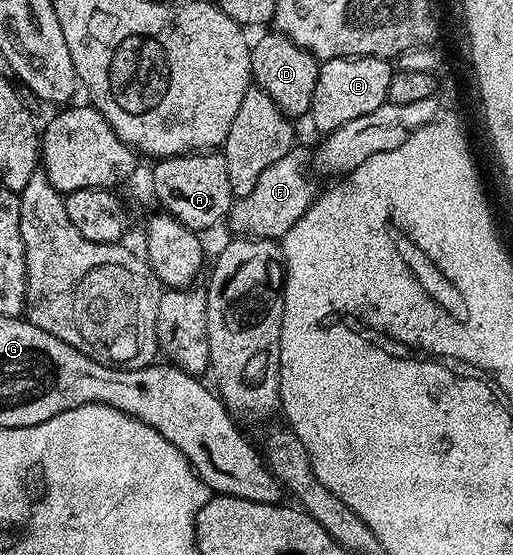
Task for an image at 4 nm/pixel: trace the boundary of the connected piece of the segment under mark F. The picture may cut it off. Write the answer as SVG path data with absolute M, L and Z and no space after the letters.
M302 146L291 149L285 158L280 158L273 162L273 166L268 166L261 173L261 178L257 178L257 186L247 196L240 196L231 205L229 221L231 220L232 233L246 234L256 240L282 241L293 226L309 210L309 206L315 200L317 189L313 181L307 177L307 172L303 167L309 164L309 152Z

